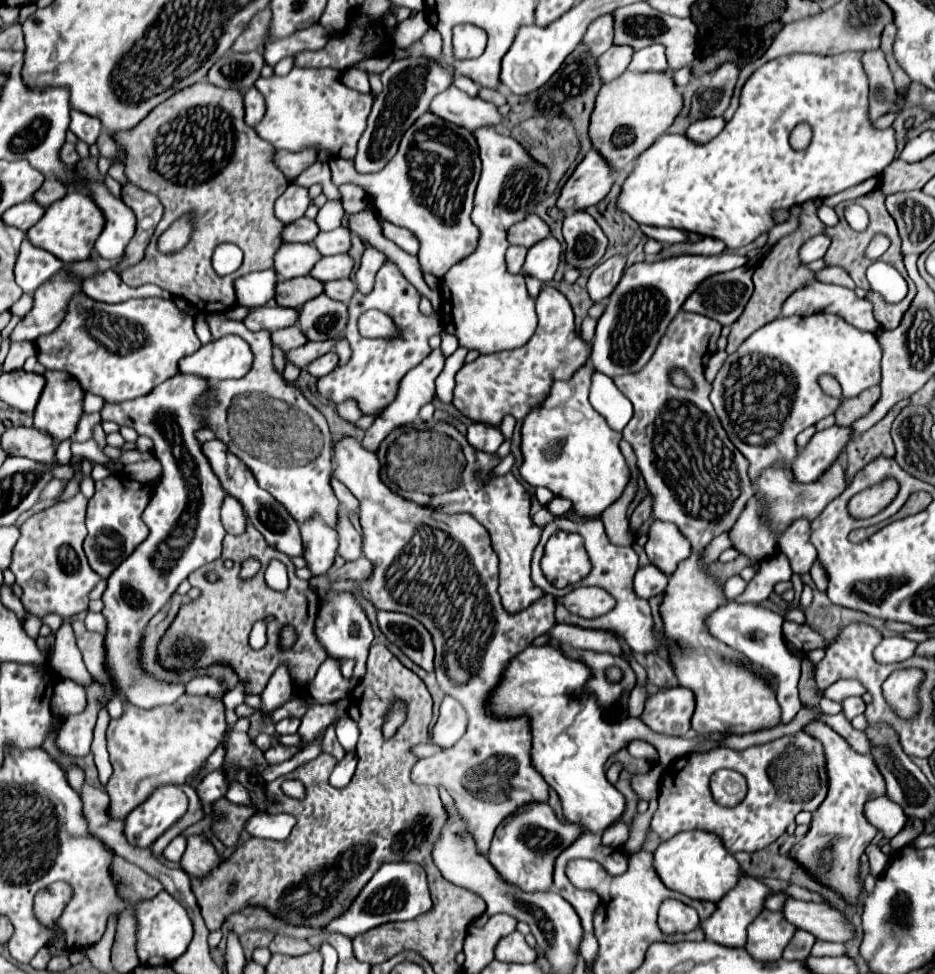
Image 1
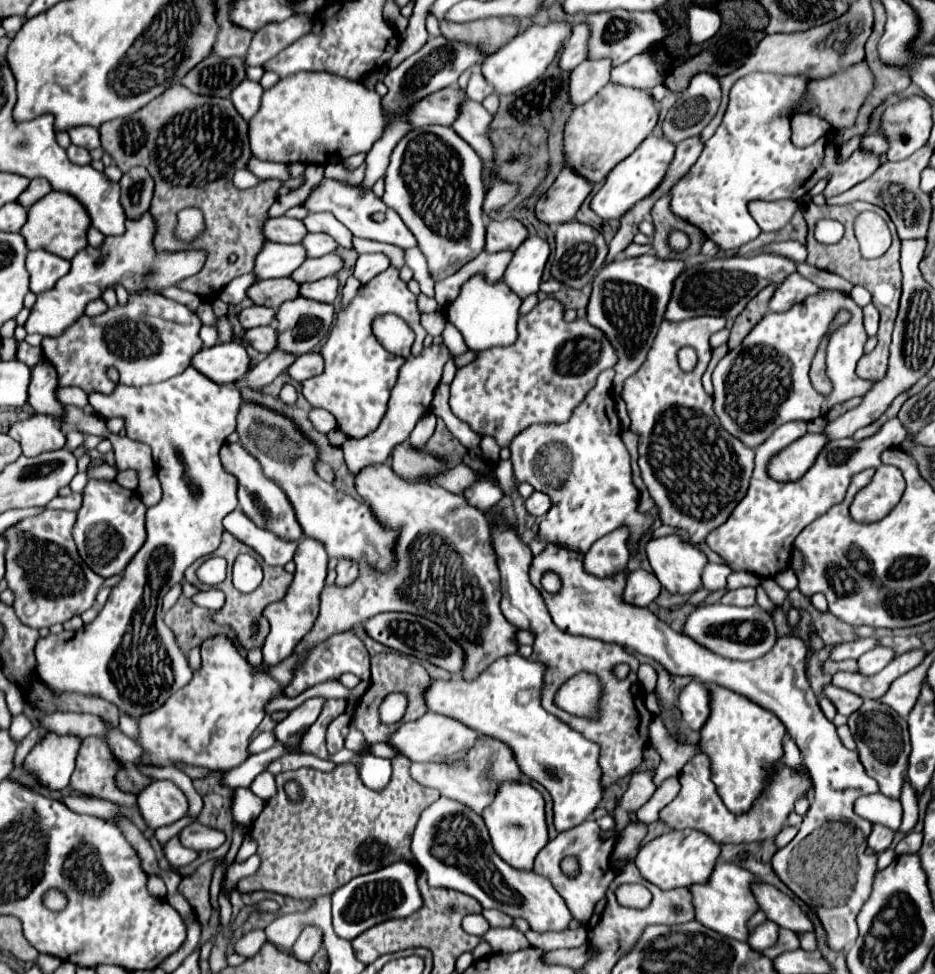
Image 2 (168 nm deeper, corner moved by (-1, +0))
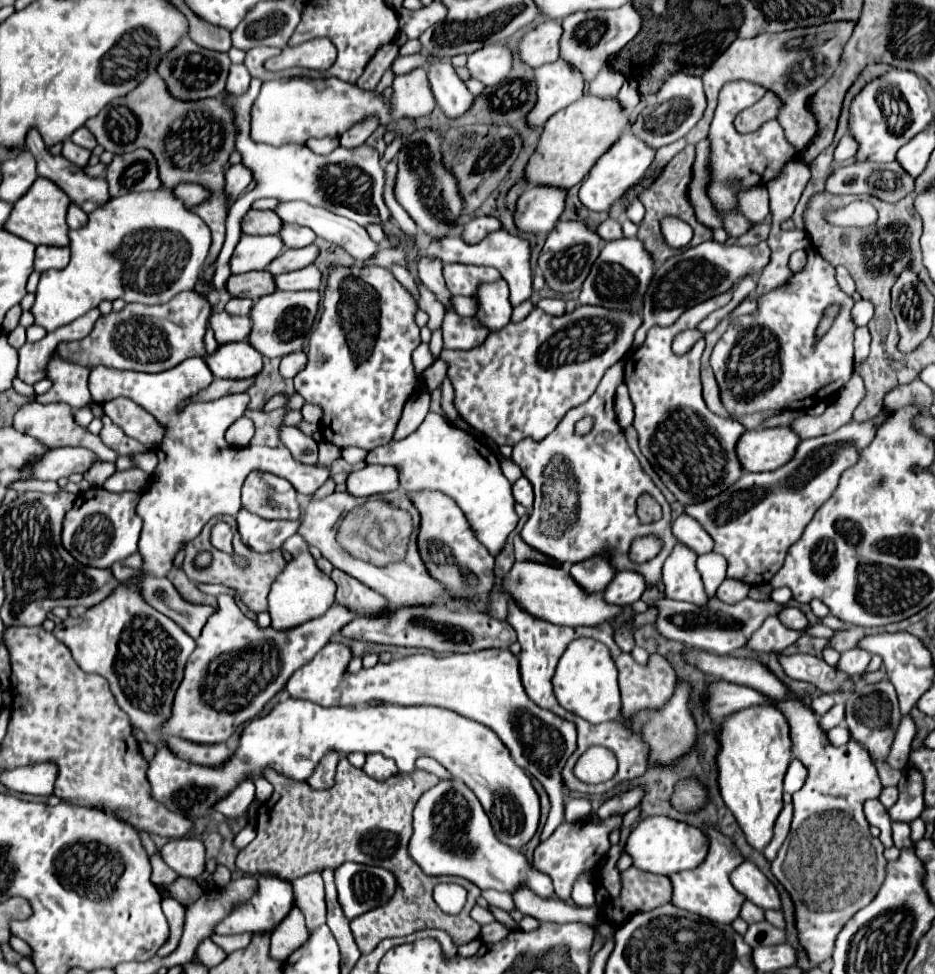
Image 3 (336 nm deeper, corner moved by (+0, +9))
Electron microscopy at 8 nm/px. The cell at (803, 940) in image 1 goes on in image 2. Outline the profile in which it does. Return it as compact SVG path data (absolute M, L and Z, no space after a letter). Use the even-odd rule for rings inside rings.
M781 928L781 930L779 930L779 940L777 940L777 944L771 946L771 948L767 948L767 950L763 950L761 954L767 956L767 958L775 958L775 956L779 956L779 954L783 954L783 952L787 952L787 950L797 950L797 948L799 948L797 934L791 932L791 930Z

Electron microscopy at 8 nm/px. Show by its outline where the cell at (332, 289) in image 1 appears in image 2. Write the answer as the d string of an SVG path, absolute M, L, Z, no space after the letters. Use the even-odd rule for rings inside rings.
M327 276L327 278L315 280L311 284L301 284L299 286L299 296L331 304L337 298L337 290L339 290L337 278L335 276Z

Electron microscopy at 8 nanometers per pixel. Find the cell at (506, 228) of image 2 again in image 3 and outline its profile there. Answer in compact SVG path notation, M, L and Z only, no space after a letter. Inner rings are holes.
M490 215L474 217L474 219L466 225L466 231L462 233L462 239L464 239L466 243L478 243L478 241L484 239L488 233L500 231L500 229L502 229L502 223L500 223L496 217L490 217Z

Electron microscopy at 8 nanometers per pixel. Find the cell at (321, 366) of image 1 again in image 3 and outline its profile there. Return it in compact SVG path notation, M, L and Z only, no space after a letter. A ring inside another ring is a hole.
M296 351L296 353L290 353L286 357L282 357L282 363L280 363L280 375L282 377L294 377L298 371L302 371L302 367L306 367L308 363L308 355L304 351Z

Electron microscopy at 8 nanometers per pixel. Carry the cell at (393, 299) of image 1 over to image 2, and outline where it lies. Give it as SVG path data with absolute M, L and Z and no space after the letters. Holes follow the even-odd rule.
M387 268L385 272L369 280L365 286L361 286L357 290L357 296L351 300L351 304L335 314L337 320L331 326L329 338L321 348L325 370L321 376L313 376L305 380L301 390L301 394L307 398L307 402L313 408L325 408L335 416L337 430L357 440L375 432L375 428L383 420L387 412L387 402L391 398L391 390L397 384L399 368L405 364L403 356L395 356L387 352L373 336L371 330L373 318L381 314L397 314L409 324L409 328L415 332L411 354L419 356L427 332L419 324L417 298L407 290L407 284L399 278L399 272L395 268Z

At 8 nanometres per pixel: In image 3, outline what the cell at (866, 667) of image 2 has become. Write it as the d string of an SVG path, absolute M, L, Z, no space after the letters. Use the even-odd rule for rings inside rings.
M850 649L850 651L844 651L842 653L840 663L836 667L842 669L844 673L848 673L848 675L858 675L858 673L866 671L866 667L870 665L870 659L872 659L872 653L870 651Z

